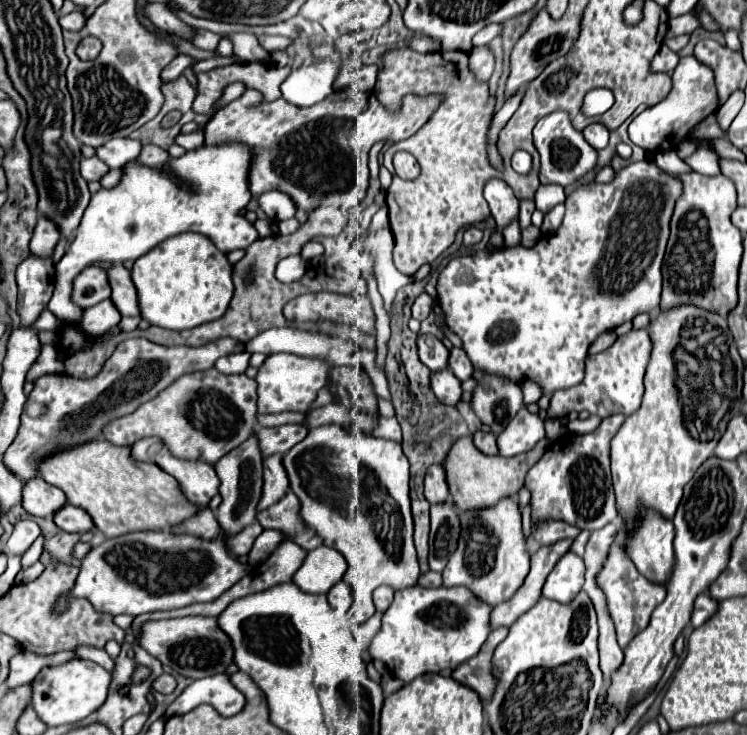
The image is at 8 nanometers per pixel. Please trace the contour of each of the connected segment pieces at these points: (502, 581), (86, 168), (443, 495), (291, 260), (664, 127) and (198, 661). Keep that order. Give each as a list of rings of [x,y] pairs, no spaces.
[[[505,498],[493,508],[461,512],[461,538],[455,554],[443,572],[443,586],[465,586],[489,606],[497,606],[513,596],[529,572],[529,552],[521,532],[521,512],[517,502]]]
[[[97,156],[91,158],[83,158],[81,160],[81,176],[89,182],[89,180],[99,180],[105,172],[109,170],[109,166],[105,162],[101,162]]]
[[[431,464],[429,472],[425,474],[425,498],[435,502],[445,502],[449,498],[449,486],[445,484],[445,470],[443,464]]]
[[[293,254],[293,256],[283,258],[283,260],[277,264],[275,276],[277,276],[281,282],[295,282],[295,280],[299,280],[305,272],[307,272],[307,260],[303,260],[299,254]]]
[[[695,56],[681,58],[671,78],[673,78],[673,88],[665,96],[665,100],[657,102],[655,106],[645,108],[629,124],[631,142],[641,146],[647,152],[675,150],[677,144],[691,138],[691,128],[695,128],[701,120],[705,120],[709,114],[713,114],[719,108],[719,96],[717,96],[713,70],[707,64],[699,64]]]
[[[189,616],[147,622],[141,630],[139,640],[141,640],[139,644],[161,664],[173,668],[177,674],[191,680],[225,672],[227,666],[233,664],[233,644],[229,636],[219,628],[217,618],[213,616]]]

